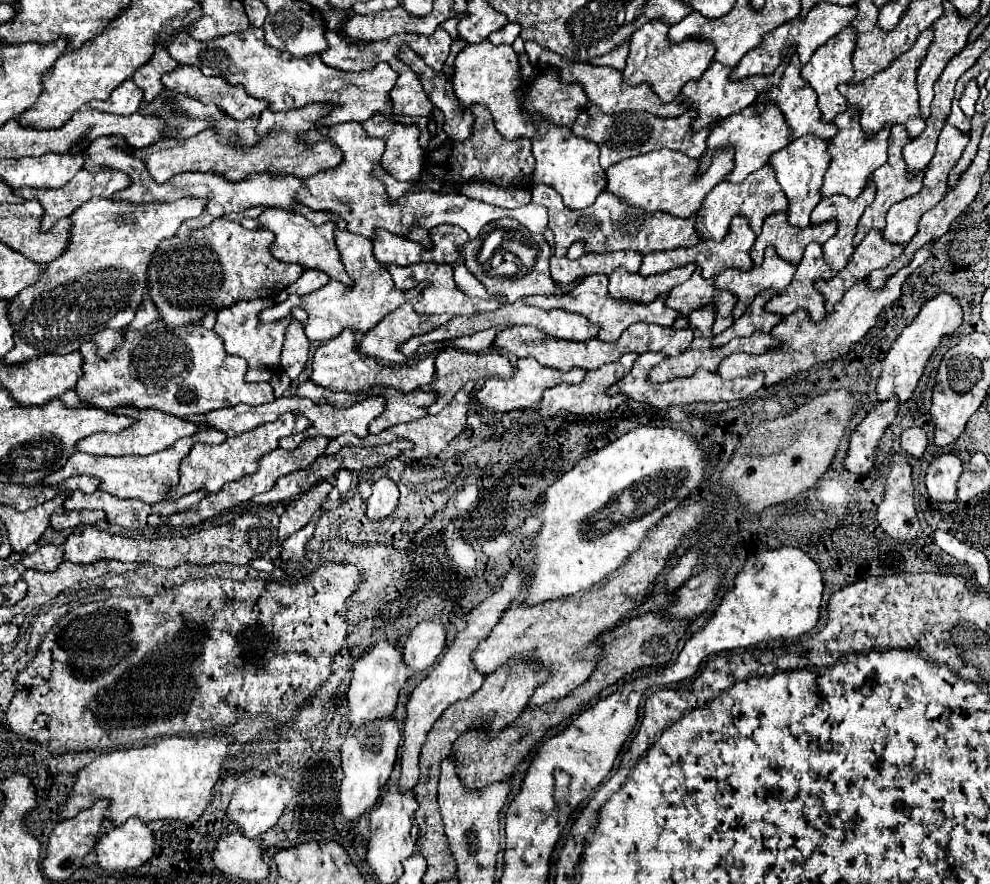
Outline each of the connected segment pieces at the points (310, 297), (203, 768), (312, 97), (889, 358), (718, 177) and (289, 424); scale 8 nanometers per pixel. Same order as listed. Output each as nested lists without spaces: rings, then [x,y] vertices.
[[[335,230],[335,236],[337,236],[337,248],[341,252],[341,258],[343,258],[343,264],[345,264],[345,270],[347,274],[355,280],[355,284],[351,288],[335,282],[335,280],[329,280],[325,286],[321,286],[319,290],[311,292],[311,294],[305,294],[305,296],[289,296],[285,302],[281,304],[275,304],[271,308],[265,308],[259,316],[261,322],[275,322],[275,320],[281,320],[285,318],[287,314],[291,314],[291,310],[295,306],[307,310],[309,314],[309,322],[305,326],[305,334],[307,338],[313,342],[313,340],[319,340],[319,342],[327,342],[335,336],[339,336],[345,328],[351,328],[355,332],[361,332],[365,334],[367,330],[371,330],[375,324],[379,324],[389,312],[393,312],[395,308],[399,308],[401,304],[405,304],[409,298],[411,298],[411,292],[403,292],[399,288],[395,288],[393,284],[393,278],[389,274],[389,270],[375,258],[373,254],[373,244],[371,240],[367,240],[365,236],[357,236],[357,234],[351,234],[347,230]]]
[[[231,736],[221,738],[163,738],[151,744],[145,744],[141,748],[129,748],[129,750],[115,750],[111,754],[97,756],[91,764],[87,764],[83,770],[79,770],[77,780],[65,800],[63,806],[59,806],[61,818],[71,818],[79,810],[89,808],[95,800],[109,800],[107,808],[107,820],[111,820],[115,826],[123,826],[127,818],[137,816],[143,822],[153,820],[181,820],[181,822],[193,822],[197,820],[203,810],[211,804],[211,790],[221,774],[221,762],[227,756],[227,750],[231,746]]]
[[[249,26],[245,32],[219,36],[209,42],[199,42],[189,34],[179,34],[177,40],[171,40],[167,50],[179,64],[205,66],[205,74],[223,76],[231,80],[231,84],[243,84],[247,94],[269,100],[273,112],[301,108],[311,102],[333,102],[337,108],[325,120],[325,124],[331,126],[345,122],[365,122],[375,114],[391,118],[393,114],[389,92],[397,82],[397,72],[385,62],[379,62],[375,68],[363,72],[335,70],[323,64],[317,54],[295,58],[289,52],[267,46],[263,28],[255,26]]]
[[[939,294],[931,298],[921,308],[921,312],[915,316],[915,320],[903,328],[903,332],[897,336],[895,344],[883,358],[883,368],[881,368],[881,376],[877,382],[877,398],[887,400],[891,396],[897,396],[901,402],[909,400],[925,370],[925,362],[933,354],[933,350],[939,346],[941,338],[953,334],[961,326],[961,320],[963,320],[963,312],[961,312],[957,298],[949,294]]]
[[[731,146],[719,148],[711,156],[709,170],[699,174],[699,164],[703,158],[689,158],[687,154],[675,150],[655,150],[643,156],[621,160],[619,164],[607,168],[607,190],[621,200],[627,200],[627,204],[631,206],[639,206],[649,212],[663,210],[677,218],[687,218],[701,208],[703,196],[733,170],[733,156],[735,150]]]
[[[285,412],[277,422],[271,424],[261,424],[249,432],[243,432],[239,436],[227,438],[225,444],[213,446],[213,444],[195,444],[189,452],[189,456],[183,458],[181,464],[181,480],[179,480],[179,496],[185,496],[189,492],[199,490],[201,486],[207,488],[207,494],[211,492],[219,492],[223,488],[223,484],[239,480],[251,472],[255,472],[257,468],[257,460],[259,456],[267,454],[273,448],[279,448],[279,440],[291,434],[299,434],[303,430],[307,430],[311,426],[311,422],[299,414],[299,412]]]

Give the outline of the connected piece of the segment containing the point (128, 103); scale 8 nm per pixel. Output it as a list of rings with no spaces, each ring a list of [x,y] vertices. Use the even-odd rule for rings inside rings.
[[[125,80],[117,90],[113,90],[113,102],[107,100],[103,102],[103,108],[107,106],[115,106],[117,114],[123,114],[123,116],[129,116],[133,112],[139,110],[141,106],[141,100],[143,100],[143,90],[139,86],[135,86],[133,80]]]

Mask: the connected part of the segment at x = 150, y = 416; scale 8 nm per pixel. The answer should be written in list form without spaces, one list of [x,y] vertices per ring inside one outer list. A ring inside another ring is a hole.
[[[147,408],[147,410],[139,412],[139,422],[133,424],[131,428],[125,428],[119,434],[109,434],[109,432],[91,434],[89,438],[85,438],[77,444],[77,450],[97,454],[97,456],[147,456],[153,452],[167,450],[171,444],[175,444],[175,440],[179,440],[183,436],[191,436],[197,430],[199,428],[195,424],[191,424],[183,418],[177,418],[173,414],[167,414],[167,412],[161,412],[155,408]]]

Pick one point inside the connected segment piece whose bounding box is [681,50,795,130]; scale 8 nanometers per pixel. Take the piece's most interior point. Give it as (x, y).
(715, 94)

